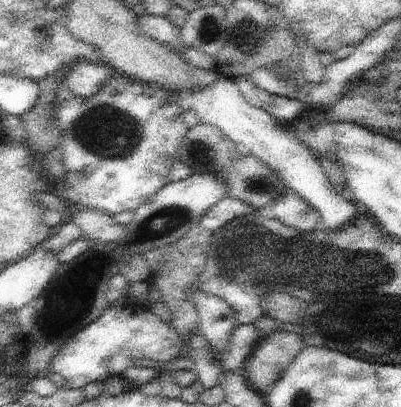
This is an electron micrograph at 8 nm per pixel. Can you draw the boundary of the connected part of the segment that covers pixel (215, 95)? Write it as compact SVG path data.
M219 73L213 87L181 93L179 100L183 111L192 109L205 125L217 126L222 134L276 171L284 188L296 193L319 212L319 227L323 230L334 232L354 224L359 212L358 204L335 191L319 163L317 153L305 141L300 140L291 126L277 121L269 112L249 105L235 79L226 78Z

